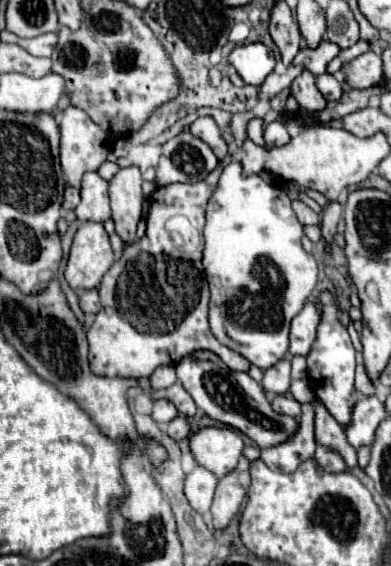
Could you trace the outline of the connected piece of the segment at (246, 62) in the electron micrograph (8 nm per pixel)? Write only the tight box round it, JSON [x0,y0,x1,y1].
[229,42,275,86]

